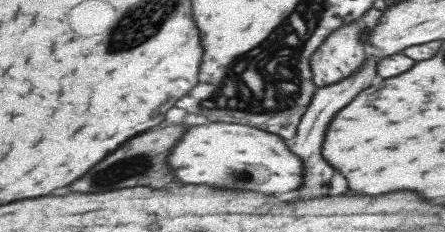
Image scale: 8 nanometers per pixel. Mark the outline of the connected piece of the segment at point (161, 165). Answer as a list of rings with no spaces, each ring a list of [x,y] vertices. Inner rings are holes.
[[[172,125],[164,129],[152,129],[144,131],[128,143],[122,143],[114,153],[102,159],[102,165],[96,163],[88,175],[82,175],[76,183],[70,185],[70,191],[78,193],[100,193],[100,191],[112,191],[112,189],[122,189],[122,187],[134,187],[134,185],[148,185],[148,187],[162,187],[174,179],[170,167],[166,165],[166,157],[170,149],[176,145],[176,141],[184,135],[188,125]],[[100,171],[102,171],[102,185],[100,185]]]

